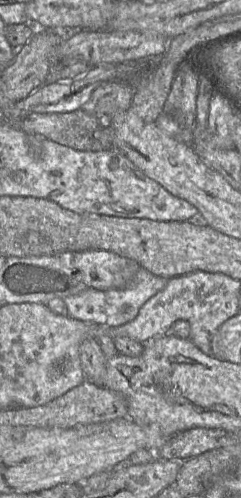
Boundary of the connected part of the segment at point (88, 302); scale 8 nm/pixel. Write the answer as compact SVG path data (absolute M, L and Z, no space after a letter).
M141 268L125 288L109 290L87 288L83 292L65 297L63 300L68 309L68 316L74 319L102 326L121 326L133 320L143 304L160 292L166 286L168 280Z

